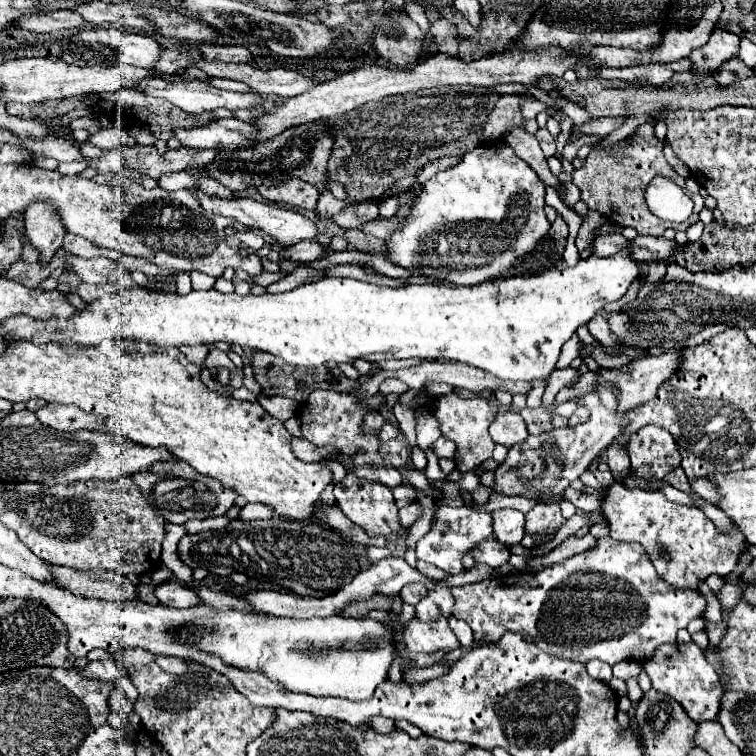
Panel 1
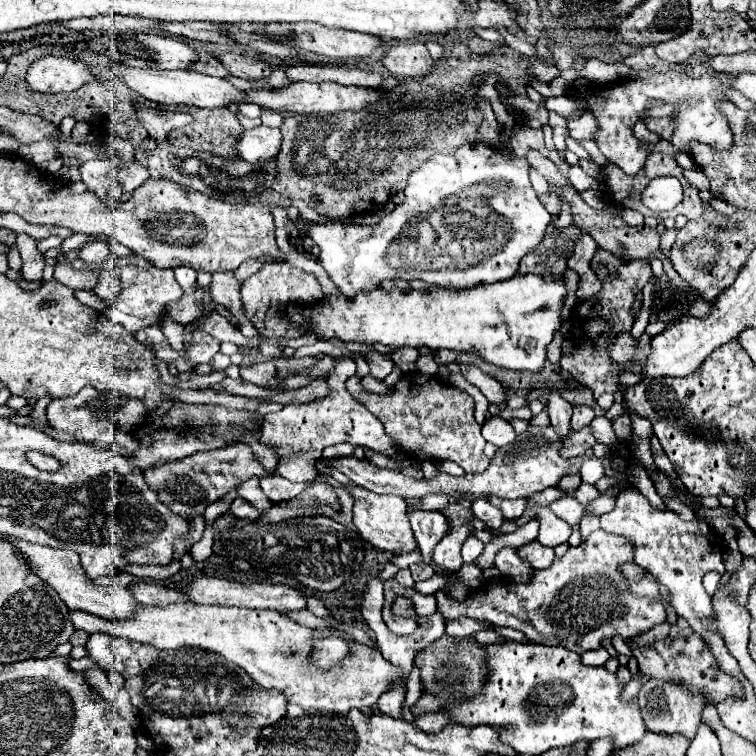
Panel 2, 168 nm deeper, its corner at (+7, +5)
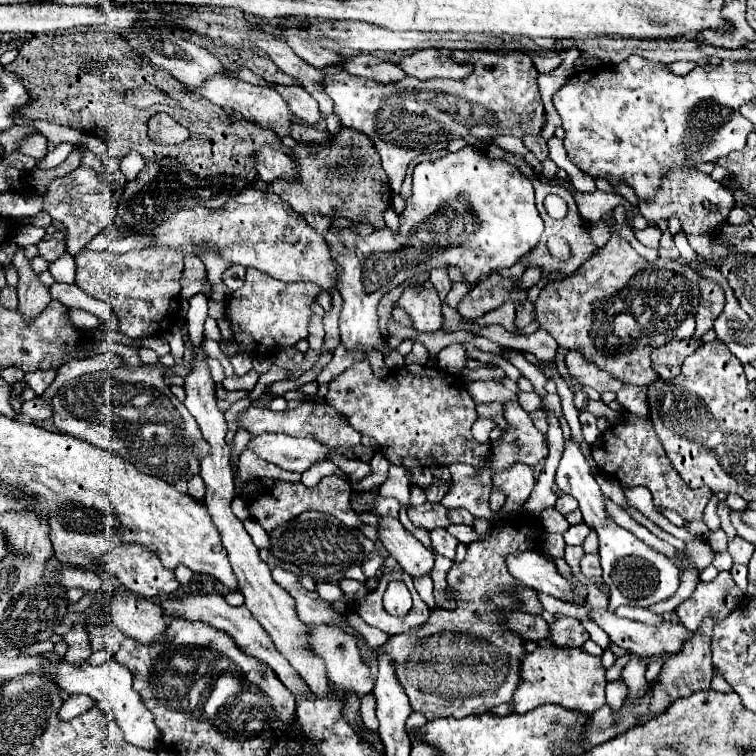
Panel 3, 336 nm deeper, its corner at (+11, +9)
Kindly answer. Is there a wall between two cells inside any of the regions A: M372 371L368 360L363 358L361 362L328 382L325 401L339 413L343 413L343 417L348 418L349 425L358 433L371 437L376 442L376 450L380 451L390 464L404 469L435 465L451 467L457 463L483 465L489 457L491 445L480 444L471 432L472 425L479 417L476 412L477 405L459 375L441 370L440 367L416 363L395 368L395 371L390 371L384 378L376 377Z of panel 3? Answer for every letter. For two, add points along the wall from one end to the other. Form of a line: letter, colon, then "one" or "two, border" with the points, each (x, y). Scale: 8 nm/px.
A: one

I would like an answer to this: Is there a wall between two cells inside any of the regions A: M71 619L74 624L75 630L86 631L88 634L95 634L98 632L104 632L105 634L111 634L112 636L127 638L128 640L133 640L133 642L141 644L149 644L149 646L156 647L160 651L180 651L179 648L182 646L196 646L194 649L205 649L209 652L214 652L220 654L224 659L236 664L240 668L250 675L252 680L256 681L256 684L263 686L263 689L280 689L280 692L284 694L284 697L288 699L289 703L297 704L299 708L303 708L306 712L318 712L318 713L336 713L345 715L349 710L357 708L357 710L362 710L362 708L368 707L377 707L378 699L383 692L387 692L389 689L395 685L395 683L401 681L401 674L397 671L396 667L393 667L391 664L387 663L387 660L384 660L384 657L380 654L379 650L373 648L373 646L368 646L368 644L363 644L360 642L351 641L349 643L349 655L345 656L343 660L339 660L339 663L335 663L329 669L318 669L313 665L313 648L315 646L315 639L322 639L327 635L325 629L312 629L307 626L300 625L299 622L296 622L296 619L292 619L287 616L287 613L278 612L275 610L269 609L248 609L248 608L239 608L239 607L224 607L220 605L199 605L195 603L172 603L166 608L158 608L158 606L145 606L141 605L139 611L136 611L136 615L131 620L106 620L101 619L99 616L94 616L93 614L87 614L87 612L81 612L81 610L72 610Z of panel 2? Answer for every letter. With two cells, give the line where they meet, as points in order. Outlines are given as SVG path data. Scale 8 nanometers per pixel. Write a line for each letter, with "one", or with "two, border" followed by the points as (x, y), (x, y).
A: one

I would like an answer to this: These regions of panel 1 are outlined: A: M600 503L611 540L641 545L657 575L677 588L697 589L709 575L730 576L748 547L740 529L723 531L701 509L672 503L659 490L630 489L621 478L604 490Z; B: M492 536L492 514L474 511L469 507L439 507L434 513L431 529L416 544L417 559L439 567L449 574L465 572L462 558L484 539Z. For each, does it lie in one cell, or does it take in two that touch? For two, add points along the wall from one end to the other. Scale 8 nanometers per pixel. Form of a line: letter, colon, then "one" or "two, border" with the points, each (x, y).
A: one
B: one

